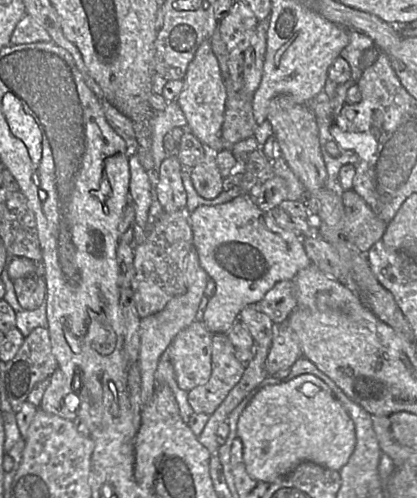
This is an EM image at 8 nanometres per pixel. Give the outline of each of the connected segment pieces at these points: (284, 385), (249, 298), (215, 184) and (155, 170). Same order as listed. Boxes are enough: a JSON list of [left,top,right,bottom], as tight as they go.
[[237,374,355,482],[189,194,312,335],[190,150,223,199],[147,103,187,186]]

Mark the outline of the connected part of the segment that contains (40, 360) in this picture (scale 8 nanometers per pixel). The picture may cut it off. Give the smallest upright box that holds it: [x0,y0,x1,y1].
[5,328,57,412]

